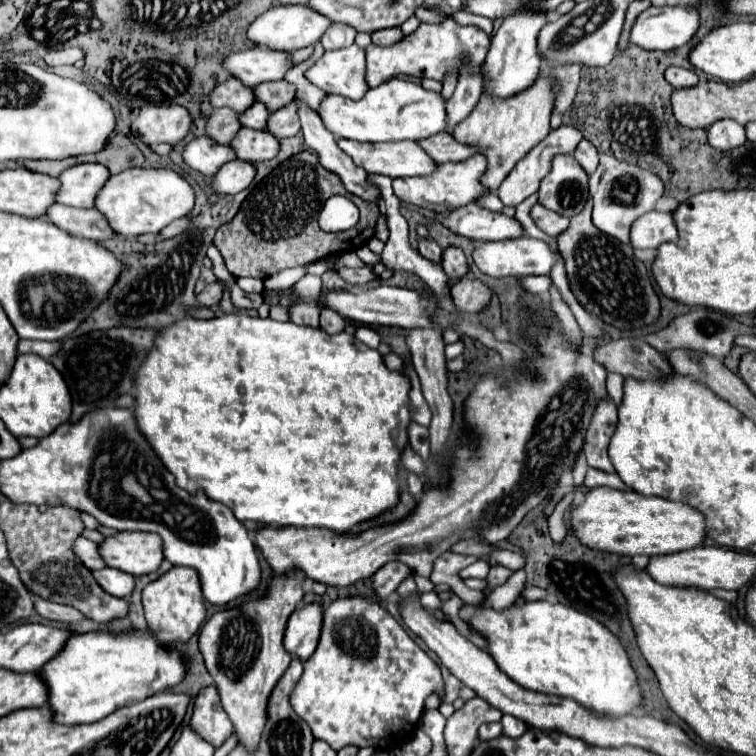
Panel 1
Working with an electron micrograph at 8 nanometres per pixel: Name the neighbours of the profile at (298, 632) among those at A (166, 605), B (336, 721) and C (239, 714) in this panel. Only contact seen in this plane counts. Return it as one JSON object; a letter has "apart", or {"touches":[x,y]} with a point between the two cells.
{"A":"apart","B":{"touches":[319,634]},"C":{"touches":[284,632]}}

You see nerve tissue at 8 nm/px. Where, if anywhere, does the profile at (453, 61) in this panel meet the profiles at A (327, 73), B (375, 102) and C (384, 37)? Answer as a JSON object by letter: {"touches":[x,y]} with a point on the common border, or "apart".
{"A":{"touches":[365,68]},"B":{"touches":[387,79]},"C":{"touches":[390,44]}}

